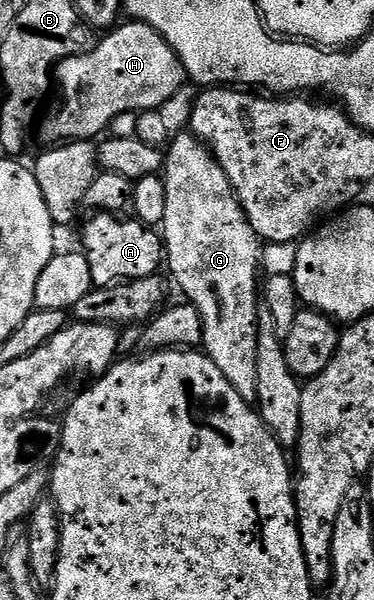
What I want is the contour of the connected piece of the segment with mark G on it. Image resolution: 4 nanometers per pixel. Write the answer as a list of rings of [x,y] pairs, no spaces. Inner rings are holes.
[[[191,131],[171,138],[164,153],[162,170],[166,191],[166,213],[162,224],[162,240],[166,254],[166,269],[172,272],[171,280],[185,293],[187,304],[202,315],[204,328],[203,352],[226,375],[230,387],[249,403],[255,402],[258,391],[258,311],[256,301],[256,272],[261,272],[262,242],[244,214],[236,198],[226,171],[216,162],[212,150]]]

